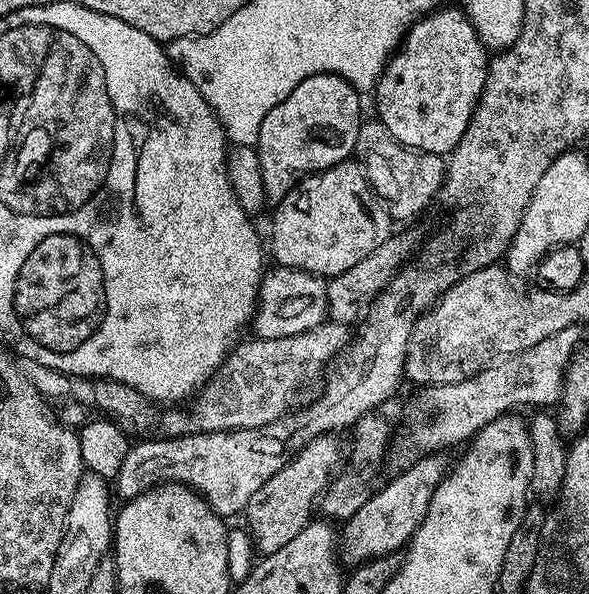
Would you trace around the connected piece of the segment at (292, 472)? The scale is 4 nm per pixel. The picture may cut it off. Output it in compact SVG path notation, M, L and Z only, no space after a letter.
M333 435L311 439L311 443L304 445L286 465L271 475L271 479L267 479L267 483L263 483L263 487L259 487L259 491L255 491L255 495L251 495L243 510L243 518L258 554L279 551L279 547L291 543L291 539L295 539L295 535L299 535L299 531L303 531L303 527L314 520L315 510L325 489L338 472L337 464L341 461L341 455L343 459L343 445L341 449L337 439Z

